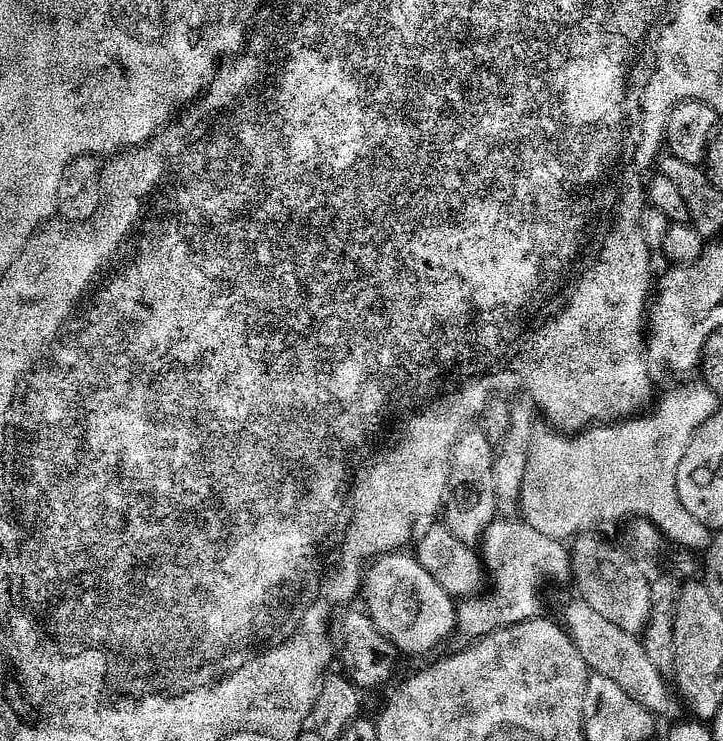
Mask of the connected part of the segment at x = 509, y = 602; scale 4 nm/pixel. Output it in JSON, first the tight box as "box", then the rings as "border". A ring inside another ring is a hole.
{"box":[458,520,572,642],"border":[[[506,520],[495,521],[485,530],[480,543],[484,552],[484,560],[490,570],[493,582],[492,590],[485,598],[469,597],[458,610],[458,620],[464,624],[466,640],[475,642],[500,629],[522,622],[541,619],[542,592],[550,583],[568,581],[572,575],[571,551],[563,542],[550,538],[535,530],[528,523],[510,524]],[[492,532],[500,532],[500,536],[492,536]]]}

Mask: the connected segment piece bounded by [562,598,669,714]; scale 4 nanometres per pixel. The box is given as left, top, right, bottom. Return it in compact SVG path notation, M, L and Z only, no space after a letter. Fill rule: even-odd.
M576 598L573 604L565 606L562 624L572 624L572 631L568 636L574 642L574 646L578 646L578 654L582 654L589 666L596 667L597 664L598 667L604 668L607 664L624 664L624 668L609 670L609 685L621 688L625 696L629 696L653 714L660 714L667 706L669 685L651 666L644 645L637 637L602 618L602 614L598 614L598 610L590 607L583 598Z

